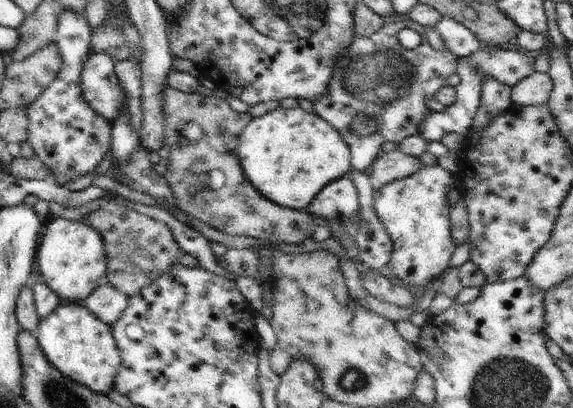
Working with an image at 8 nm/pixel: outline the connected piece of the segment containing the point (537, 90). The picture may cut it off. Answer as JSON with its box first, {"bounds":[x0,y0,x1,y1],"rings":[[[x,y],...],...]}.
{"bounds":[511,71,553,106],"rings":[[[534,71],[511,88],[511,99],[518,106],[547,104],[552,89],[553,82],[548,73]]]}

